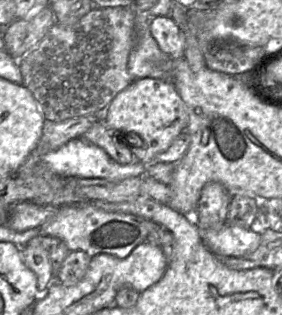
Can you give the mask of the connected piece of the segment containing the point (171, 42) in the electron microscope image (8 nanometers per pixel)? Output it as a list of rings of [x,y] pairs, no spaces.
[[[170,16],[152,17],[150,31],[162,52],[174,59],[184,58],[185,37]]]

